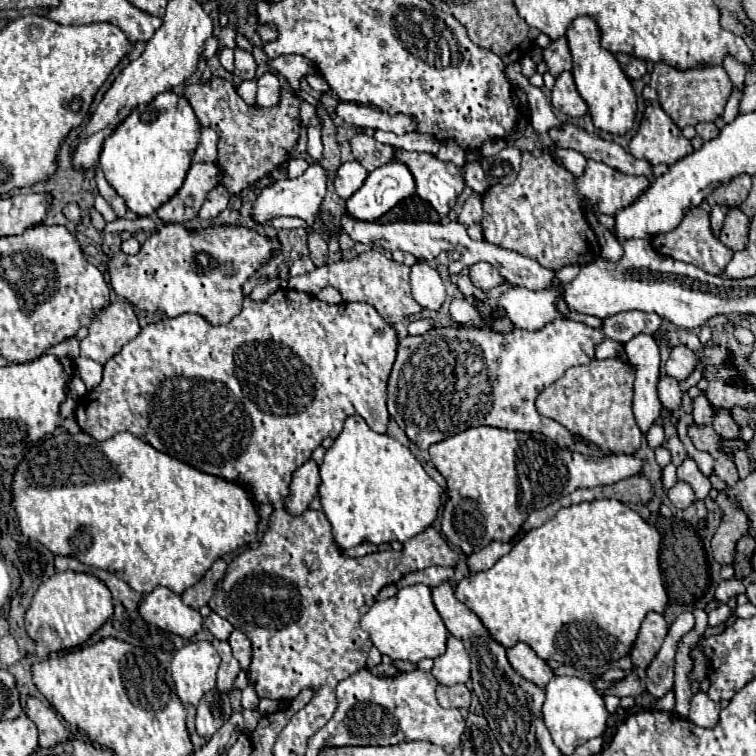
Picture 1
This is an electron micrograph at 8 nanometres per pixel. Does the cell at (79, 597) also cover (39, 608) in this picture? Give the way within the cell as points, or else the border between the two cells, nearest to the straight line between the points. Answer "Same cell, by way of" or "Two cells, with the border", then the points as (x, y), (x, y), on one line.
Same cell, by way of (63, 604), (39, 604)

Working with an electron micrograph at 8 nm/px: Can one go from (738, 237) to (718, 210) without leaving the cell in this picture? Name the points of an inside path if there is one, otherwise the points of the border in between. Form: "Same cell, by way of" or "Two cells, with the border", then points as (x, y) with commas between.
Two cells, with the border (719, 239), (720, 233), (722, 231), (722, 223), (724, 223), (724, 217), (726, 217), (726, 213), (728, 213), (729, 206)

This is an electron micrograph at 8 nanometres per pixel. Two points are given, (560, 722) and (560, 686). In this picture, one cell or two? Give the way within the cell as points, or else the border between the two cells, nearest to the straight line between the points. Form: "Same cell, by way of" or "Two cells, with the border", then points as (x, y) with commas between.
Same cell, by way of (569, 688)

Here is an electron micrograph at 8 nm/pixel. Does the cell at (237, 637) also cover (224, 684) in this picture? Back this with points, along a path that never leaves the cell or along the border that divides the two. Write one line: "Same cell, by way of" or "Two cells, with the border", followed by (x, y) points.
Two cells, with the border (228, 640), (233, 656), (240, 662), (241, 669)

